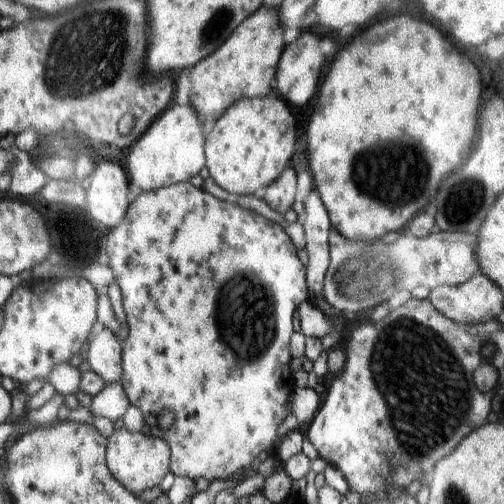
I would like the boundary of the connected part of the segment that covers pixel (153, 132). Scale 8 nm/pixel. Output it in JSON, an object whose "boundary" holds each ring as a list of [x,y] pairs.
{"boundary":[[[190,104],[170,106],[130,146],[126,158],[130,186],[138,187],[141,191],[152,191],[189,181],[205,166],[205,138],[200,120]]]}

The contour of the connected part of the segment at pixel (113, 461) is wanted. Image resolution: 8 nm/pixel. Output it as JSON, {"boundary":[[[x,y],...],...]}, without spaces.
{"boundary":[[[126,428],[114,430],[107,438],[105,460],[112,476],[133,495],[148,488],[159,486],[169,473],[170,450],[168,444],[153,435],[146,436],[139,432],[128,432]]]}

